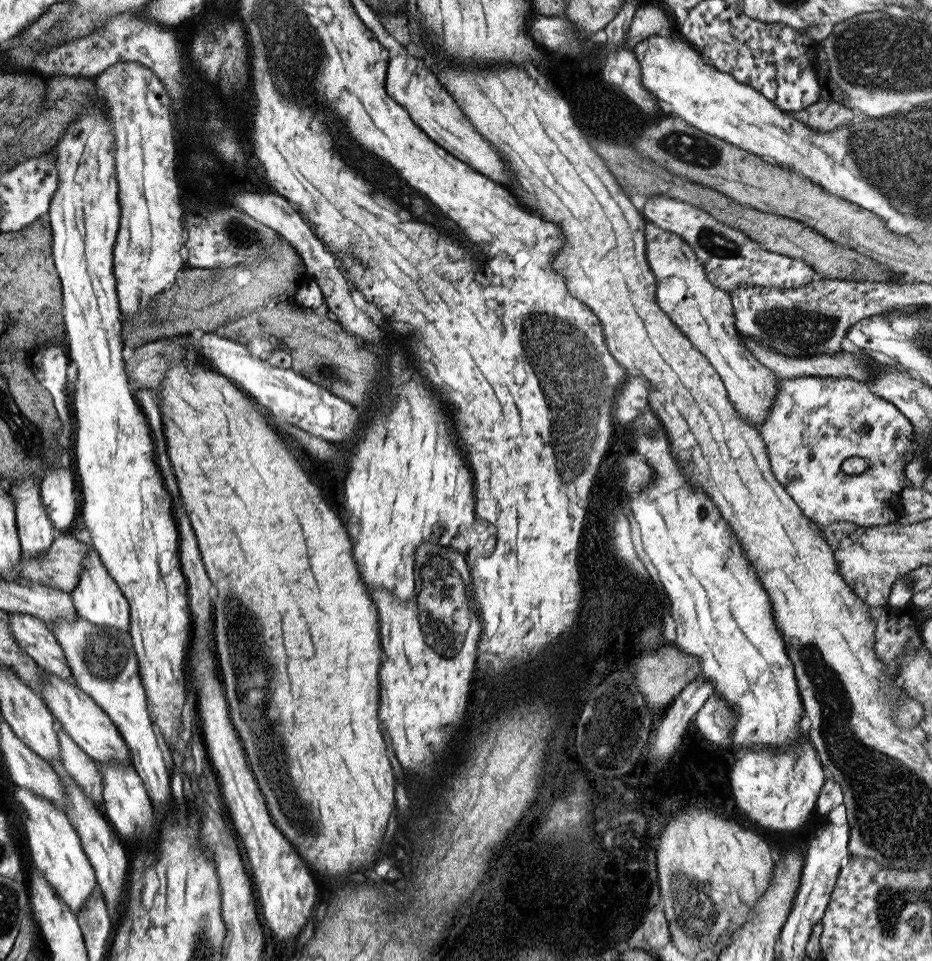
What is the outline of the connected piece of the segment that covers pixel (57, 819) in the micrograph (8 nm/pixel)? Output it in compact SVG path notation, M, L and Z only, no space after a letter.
M14 786L7 793L12 794L14 805L20 806L18 816L24 830L25 846L28 850L30 862L45 876L52 888L56 889L66 906L70 907L72 914L78 916L89 894L96 888L97 880L93 866L88 863L88 857L80 845L80 836L68 821L63 810L56 808L46 798L36 796L34 792Z

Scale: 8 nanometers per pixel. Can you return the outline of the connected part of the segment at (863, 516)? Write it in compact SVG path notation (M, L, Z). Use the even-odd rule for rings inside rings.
M798 377L798 379L784 379L779 381L778 385L778 392L775 394L775 403L770 409L765 423L759 428L759 432L764 443L766 443L766 449L768 449L768 458L774 478L778 479L778 482L782 484L786 492L794 499L794 502L802 509L803 514L817 524L820 524L820 526L837 522L851 522L860 526L871 527L901 522L904 516L901 494L908 486L908 483L905 482L905 470L903 469L903 464L905 464L904 453L910 450L915 435L913 426L911 426L906 416L894 404L875 395L871 387L864 385L864 383L858 383L858 381L854 381L854 379L848 377L838 379L834 377ZM865 426L870 426L868 434L864 434L865 430L863 428ZM854 456L858 456L858 458L863 458L863 460L869 462L867 469L862 474L850 475L841 469L844 460Z

